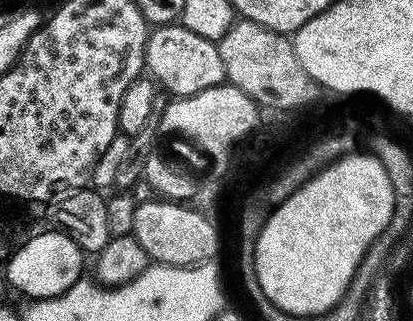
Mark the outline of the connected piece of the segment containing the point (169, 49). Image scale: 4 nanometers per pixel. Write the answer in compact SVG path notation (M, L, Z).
M179 22L161 24L150 29L145 68L175 98L197 95L225 80L225 66L221 62L218 43L201 38L201 34L193 34L193 30L184 28Z

